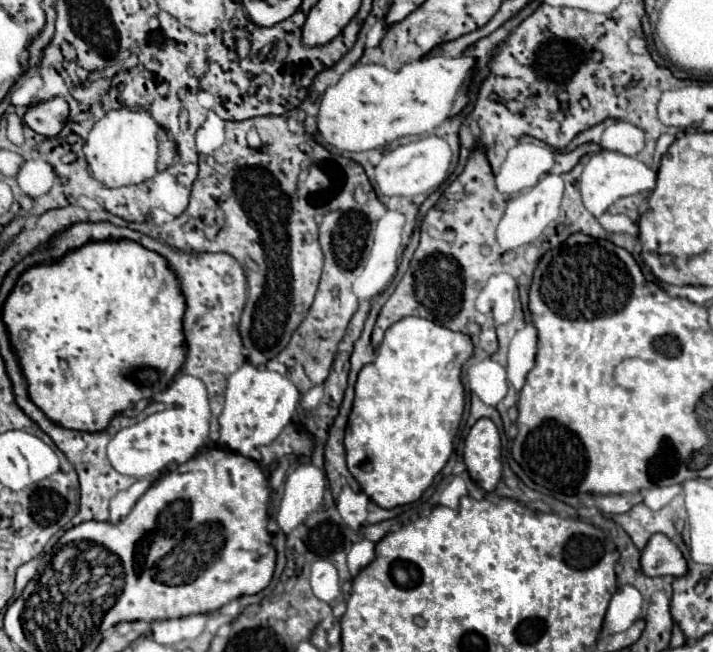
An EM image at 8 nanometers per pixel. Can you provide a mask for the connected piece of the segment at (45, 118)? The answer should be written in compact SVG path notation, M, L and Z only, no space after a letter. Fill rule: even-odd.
M52 97L48 101L28 107L24 115L24 123L32 131L44 137L54 137L64 127L66 117L68 117L68 103L62 97Z

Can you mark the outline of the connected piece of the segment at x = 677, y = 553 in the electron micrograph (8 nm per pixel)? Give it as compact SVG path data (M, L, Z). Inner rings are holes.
M662 533L650 537L650 545L642 551L640 565L648 577L682 577L690 571L682 551Z

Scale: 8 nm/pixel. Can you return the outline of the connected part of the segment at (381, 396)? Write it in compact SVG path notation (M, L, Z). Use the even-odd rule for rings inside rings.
M404 317L386 331L376 359L364 365L358 373L356 397L344 439L346 463L362 491L382 509L394 509L418 501L452 455L452 441L458 433L464 411L460 369L470 355L472 341L464 333L442 329L422 317Z

